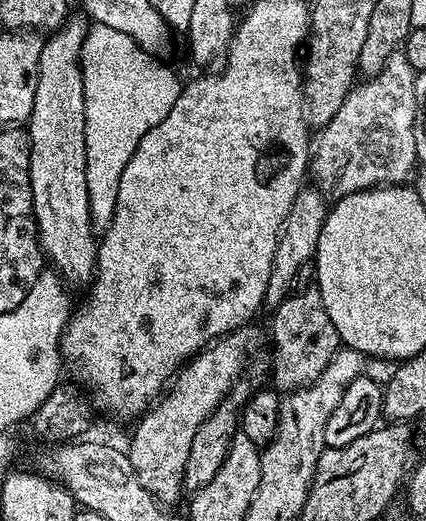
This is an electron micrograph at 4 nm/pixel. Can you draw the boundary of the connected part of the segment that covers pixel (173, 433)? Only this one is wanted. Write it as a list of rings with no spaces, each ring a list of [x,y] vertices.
[[[256,326],[238,328],[227,336],[213,340],[176,373],[160,399],[135,421],[132,441],[126,444],[130,466],[134,466],[138,482],[142,482],[142,486],[150,490],[150,494],[154,494],[161,504],[175,505],[175,500],[182,496],[186,458],[190,455],[194,434],[198,434],[198,426],[210,418],[212,411],[245,375],[248,352],[254,351],[259,344],[260,332]]]

